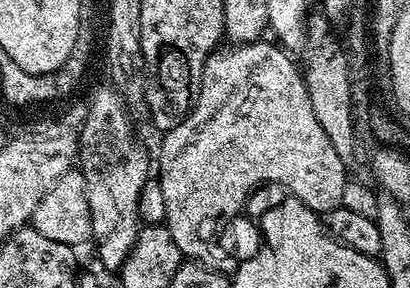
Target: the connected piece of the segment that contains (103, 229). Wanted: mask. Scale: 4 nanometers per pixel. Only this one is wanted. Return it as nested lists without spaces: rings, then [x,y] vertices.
[[[106,88],[95,91],[93,102],[88,103],[88,108],[84,122],[79,126],[79,169],[83,180],[87,180],[87,204],[91,204],[91,246],[97,249],[97,258],[102,268],[117,272],[127,260],[143,225],[139,216],[139,192],[151,178],[149,154],[144,144],[137,139],[138,131],[135,129],[133,115],[118,90]]]

